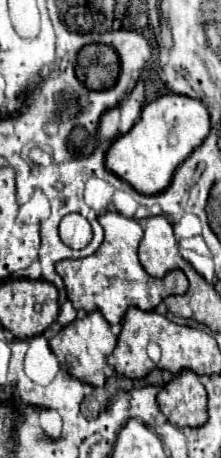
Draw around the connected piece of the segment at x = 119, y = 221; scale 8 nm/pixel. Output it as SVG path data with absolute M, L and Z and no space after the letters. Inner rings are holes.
M107 211L99 217L105 229L105 239L97 253L83 259L63 259L56 264L57 273L63 277L67 287L67 297L75 309L95 311L99 309L109 323L123 319L129 307L139 307L143 311L155 309L165 297L181 295L187 291L187 277L183 271L169 271L165 277L157 279L147 275L137 259L137 245L141 241L141 225L117 211Z

